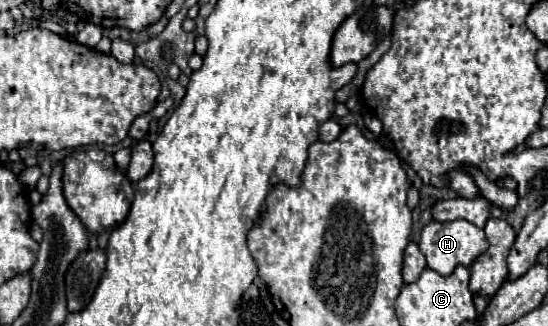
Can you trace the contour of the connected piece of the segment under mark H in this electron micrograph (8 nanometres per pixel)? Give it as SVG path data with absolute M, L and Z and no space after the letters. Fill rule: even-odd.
M464 219L444 221L444 223L440 223L440 221L428 223L422 229L422 237L420 237L418 245L420 245L420 251L426 255L428 267L438 271L440 275L450 275L454 271L454 267L460 263L464 267L470 267L470 263L488 249L488 241L484 237L484 231Z

